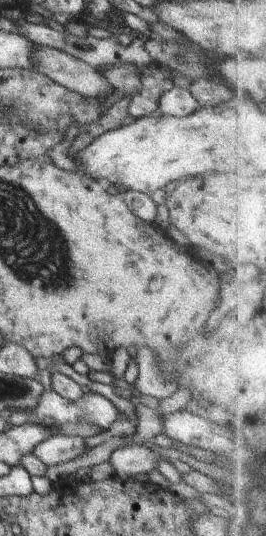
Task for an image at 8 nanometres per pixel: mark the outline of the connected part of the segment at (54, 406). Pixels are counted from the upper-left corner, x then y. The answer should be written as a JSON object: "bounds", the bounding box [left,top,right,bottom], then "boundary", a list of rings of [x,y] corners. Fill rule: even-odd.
{"bounds":[31,382,126,429],"boundary":[[[47,382],[44,383],[44,388],[41,395],[36,399],[34,408],[31,410],[39,421],[46,419],[47,421],[54,421],[55,423],[63,424],[64,422],[86,422],[88,424],[93,424],[99,428],[107,429],[111,424],[121,418],[126,420],[124,417],[120,416],[113,405],[94,392],[83,394],[82,398],[76,402],[68,402],[63,398],[60,398],[53,390],[52,387],[48,385]]]}

